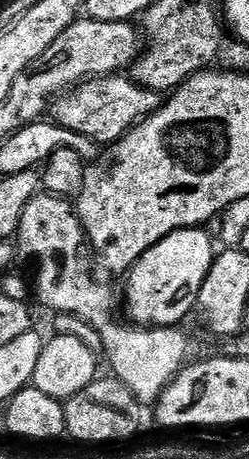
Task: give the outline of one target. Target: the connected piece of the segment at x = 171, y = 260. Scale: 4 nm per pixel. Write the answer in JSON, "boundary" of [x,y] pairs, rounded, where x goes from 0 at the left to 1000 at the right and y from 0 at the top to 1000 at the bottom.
{"boundary":[[[751,495],[651,516],[635,534],[570,551],[562,566],[538,575],[526,590],[510,593],[514,636],[490,643],[494,658],[498,651],[514,658],[510,693],[534,706],[570,712],[703,712],[735,706],[731,699],[755,684],[763,688],[775,684],[787,649],[811,630],[811,612],[827,612],[827,595],[843,595],[843,577],[859,562],[851,521],[827,505],[831,501],[795,495]]]}

